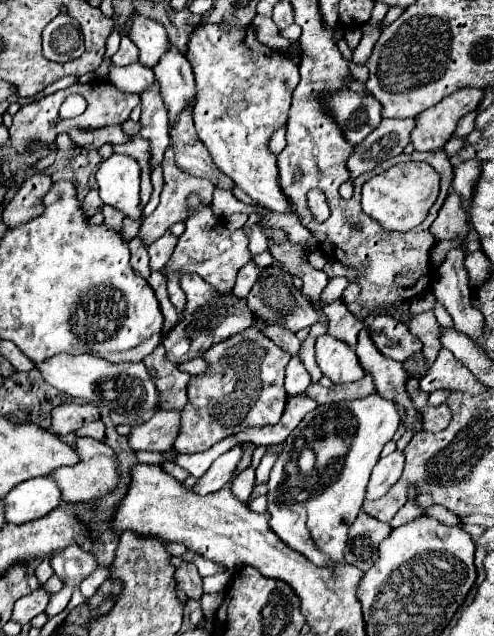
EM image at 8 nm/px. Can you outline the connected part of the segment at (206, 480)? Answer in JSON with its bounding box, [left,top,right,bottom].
[192,445,240,495]

